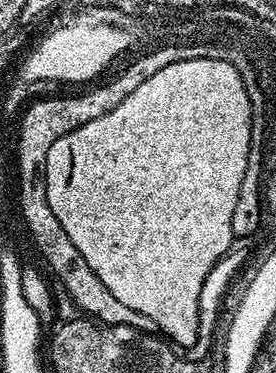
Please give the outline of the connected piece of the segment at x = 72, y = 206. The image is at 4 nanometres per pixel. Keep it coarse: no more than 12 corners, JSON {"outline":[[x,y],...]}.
{"outline":[[152,73],[48,149],[88,269],[198,340],[232,246],[248,83]]}

